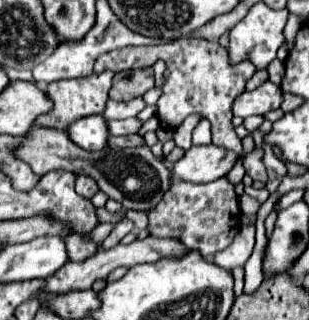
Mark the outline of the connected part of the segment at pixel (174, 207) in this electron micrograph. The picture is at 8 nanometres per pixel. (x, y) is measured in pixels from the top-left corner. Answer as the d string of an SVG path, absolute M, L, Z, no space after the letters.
M221 177L203 185L189 185L185 181L173 181L163 199L149 209L147 231L151 237L177 239L189 249L201 251L205 259L213 259L215 253L227 249L241 227L241 209L235 193L235 185Z

